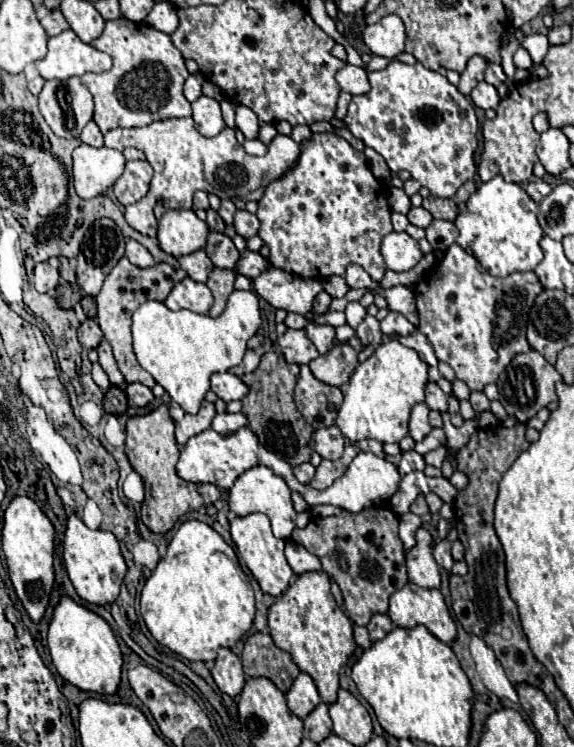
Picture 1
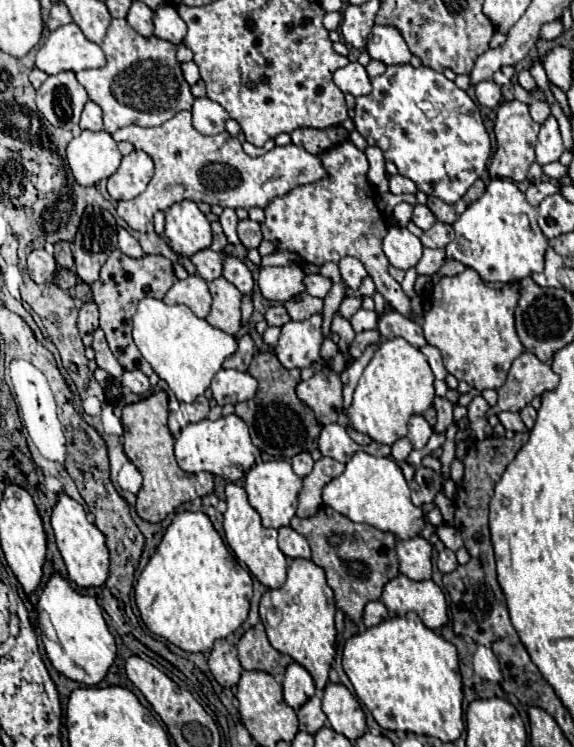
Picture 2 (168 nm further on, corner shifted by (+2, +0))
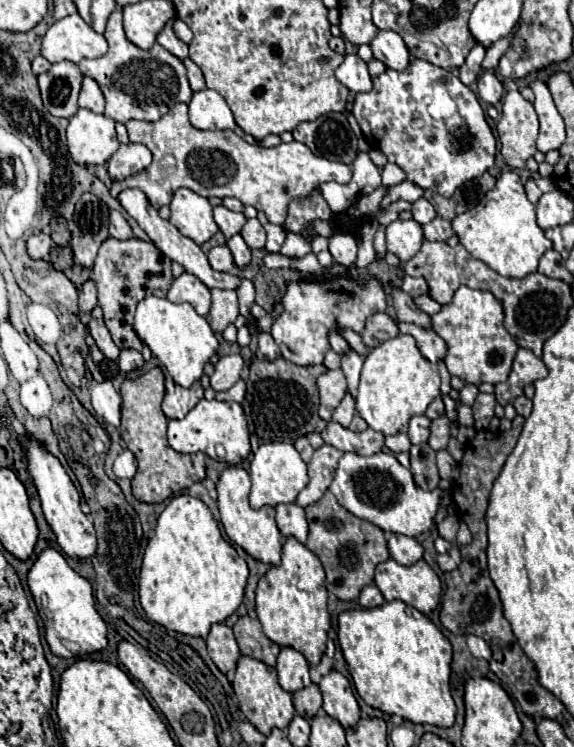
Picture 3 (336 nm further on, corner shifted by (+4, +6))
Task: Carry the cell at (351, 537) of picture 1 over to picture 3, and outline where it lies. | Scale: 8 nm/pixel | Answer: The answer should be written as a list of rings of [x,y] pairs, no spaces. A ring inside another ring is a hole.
[[[326,492],[318,502],[306,508],[310,524],[306,546],[320,558],[326,572],[326,588],[340,600],[356,600],[360,590],[374,580],[374,568],[388,560],[388,546],[384,532],[362,518],[356,518],[338,504],[332,492]]]

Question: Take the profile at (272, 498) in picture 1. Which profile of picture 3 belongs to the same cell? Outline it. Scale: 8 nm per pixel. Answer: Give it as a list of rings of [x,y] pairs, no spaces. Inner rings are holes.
[[[268,442],[262,444],[250,464],[252,476],[252,492],[250,492],[250,506],[260,508],[264,504],[276,506],[280,502],[294,502],[300,490],[308,484],[306,462],[300,458],[296,448],[288,442]]]

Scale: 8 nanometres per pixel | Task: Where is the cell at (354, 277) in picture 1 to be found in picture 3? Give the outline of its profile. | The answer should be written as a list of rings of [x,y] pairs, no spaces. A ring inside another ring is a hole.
[[[336,230],[330,236],[330,254],[334,256],[334,262],[342,266],[352,266],[356,262],[356,236],[346,230]]]

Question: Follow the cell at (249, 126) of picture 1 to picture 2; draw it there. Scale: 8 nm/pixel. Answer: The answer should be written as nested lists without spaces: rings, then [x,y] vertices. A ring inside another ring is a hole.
[[[196,98],[192,106],[192,124],[200,134],[220,134],[224,132],[224,122],[228,112],[210,98]]]

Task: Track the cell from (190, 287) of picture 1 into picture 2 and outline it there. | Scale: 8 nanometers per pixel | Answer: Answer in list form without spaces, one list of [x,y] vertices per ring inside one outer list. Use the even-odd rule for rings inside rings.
[[[188,276],[186,280],[176,280],[174,286],[164,296],[164,304],[184,304],[188,306],[198,318],[206,318],[210,312],[212,296],[208,284],[200,276]]]

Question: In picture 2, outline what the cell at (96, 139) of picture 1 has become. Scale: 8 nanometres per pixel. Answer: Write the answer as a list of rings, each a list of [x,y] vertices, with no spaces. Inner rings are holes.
[[[88,100],[86,108],[82,110],[80,128],[82,130],[92,130],[92,132],[100,132],[102,130],[102,110],[92,100]]]

